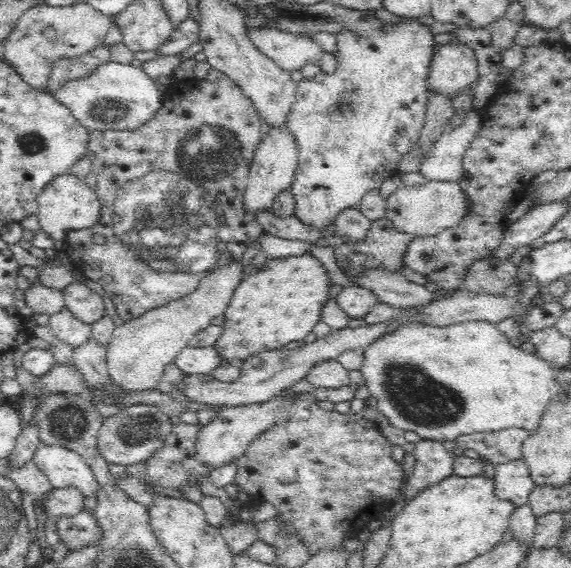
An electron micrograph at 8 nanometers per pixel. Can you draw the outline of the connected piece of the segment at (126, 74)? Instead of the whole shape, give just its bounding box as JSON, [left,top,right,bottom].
[42,61,164,132]

